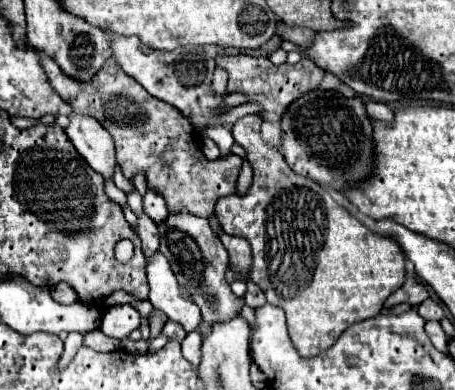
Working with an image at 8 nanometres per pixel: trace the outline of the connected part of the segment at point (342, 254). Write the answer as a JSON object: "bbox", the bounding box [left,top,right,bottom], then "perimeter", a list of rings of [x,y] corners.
{"bbox":[215,116,405,356],"perimeter":[[[245,116],[233,124],[233,138],[243,146],[253,168],[253,184],[245,196],[231,194],[219,198],[215,204],[215,216],[223,230],[249,240],[253,248],[253,268],[249,278],[265,292],[269,304],[279,306],[287,314],[289,336],[297,352],[301,356],[315,356],[331,348],[347,326],[369,320],[383,310],[385,300],[405,282],[405,254],[395,240],[371,232],[341,208],[315,180],[291,172],[281,152],[263,142],[259,128],[259,116]]]}

